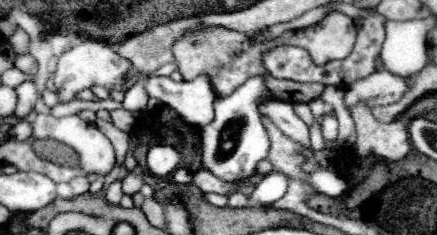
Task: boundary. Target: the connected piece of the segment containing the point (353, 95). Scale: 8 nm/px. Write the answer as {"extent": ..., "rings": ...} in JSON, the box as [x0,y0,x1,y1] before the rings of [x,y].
{"extent":[346,70,406,106],"rings":[[[380,70],[352,84],[346,90],[346,104],[348,106],[354,106],[356,102],[366,102],[368,106],[392,104],[402,98],[404,90],[406,90],[406,84],[400,76],[390,74],[388,70]]]}

